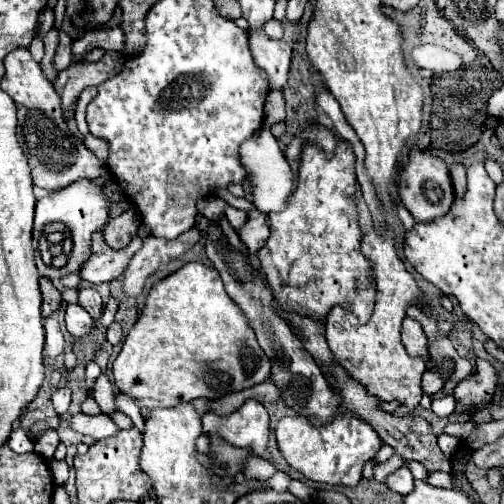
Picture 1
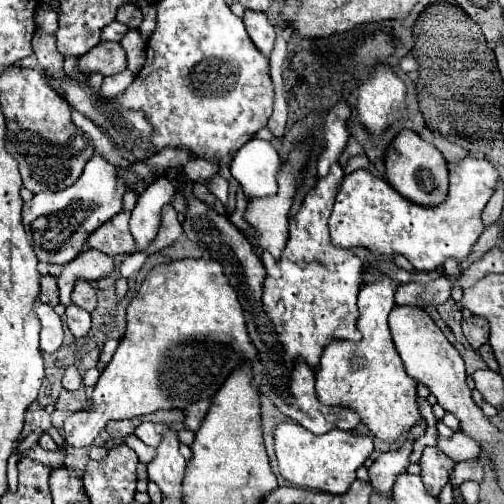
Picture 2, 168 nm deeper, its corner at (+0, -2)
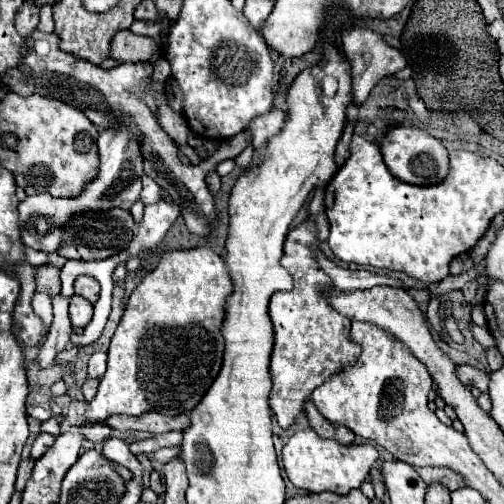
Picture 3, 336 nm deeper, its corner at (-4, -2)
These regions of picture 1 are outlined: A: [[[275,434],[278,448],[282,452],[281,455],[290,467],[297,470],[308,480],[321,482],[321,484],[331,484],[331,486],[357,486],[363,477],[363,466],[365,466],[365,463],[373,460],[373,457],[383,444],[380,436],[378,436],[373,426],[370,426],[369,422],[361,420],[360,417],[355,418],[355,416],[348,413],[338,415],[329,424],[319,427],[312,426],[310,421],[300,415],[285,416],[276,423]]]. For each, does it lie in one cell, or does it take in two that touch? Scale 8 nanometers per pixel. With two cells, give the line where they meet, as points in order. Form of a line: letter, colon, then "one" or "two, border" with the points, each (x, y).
A: one

